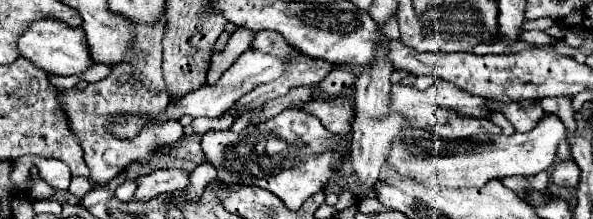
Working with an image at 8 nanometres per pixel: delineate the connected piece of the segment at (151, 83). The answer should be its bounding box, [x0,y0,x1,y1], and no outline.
[57,23,183,187]

